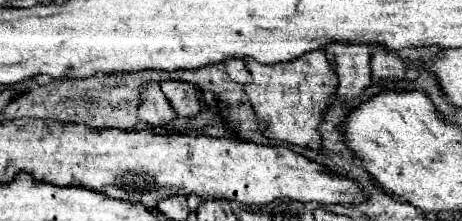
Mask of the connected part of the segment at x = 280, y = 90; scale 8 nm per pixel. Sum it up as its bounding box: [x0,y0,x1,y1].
[244,48,336,150]

